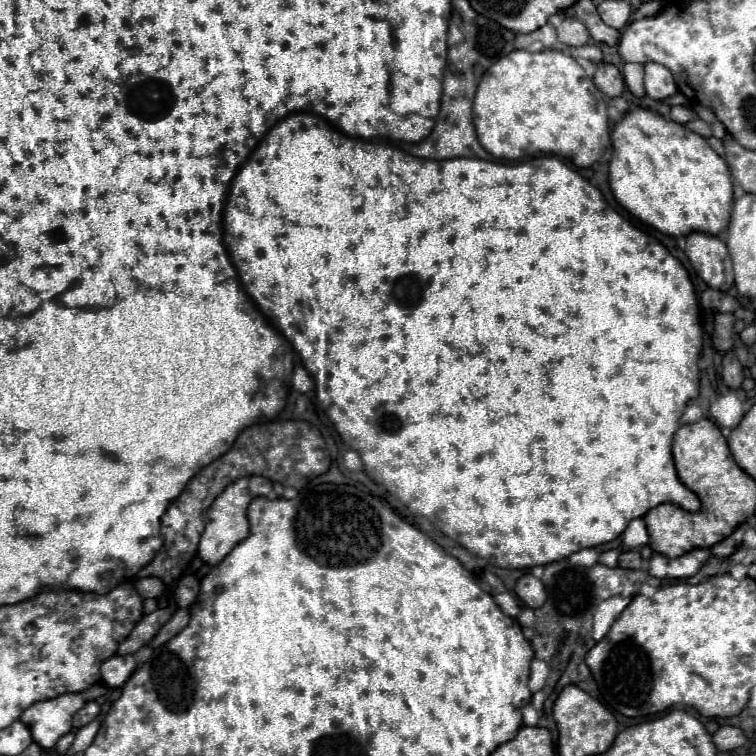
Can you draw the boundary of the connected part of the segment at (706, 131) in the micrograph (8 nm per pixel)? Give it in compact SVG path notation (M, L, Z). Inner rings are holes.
M699 118L687 122L685 126L687 126L691 132L695 132L695 134L699 134L699 136L703 136L703 138L711 138L711 128L709 128L703 120L699 120Z

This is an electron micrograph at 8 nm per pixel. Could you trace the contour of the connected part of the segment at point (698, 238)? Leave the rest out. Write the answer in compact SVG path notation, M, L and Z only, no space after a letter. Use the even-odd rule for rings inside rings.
M693 232L687 236L685 254L695 272L715 290L729 292L733 286L731 258L727 246L717 236Z

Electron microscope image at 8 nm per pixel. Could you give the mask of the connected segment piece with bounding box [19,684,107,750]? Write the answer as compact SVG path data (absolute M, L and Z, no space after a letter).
M95 684L83 694L63 694L53 700L43 700L33 704L21 714L21 722L31 730L33 740L41 748L55 748L57 740L71 730L71 718L73 714L87 702L103 696L107 692L107 686Z

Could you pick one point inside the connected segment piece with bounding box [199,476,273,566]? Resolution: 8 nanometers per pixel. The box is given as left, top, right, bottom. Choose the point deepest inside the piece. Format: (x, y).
(226, 526)

